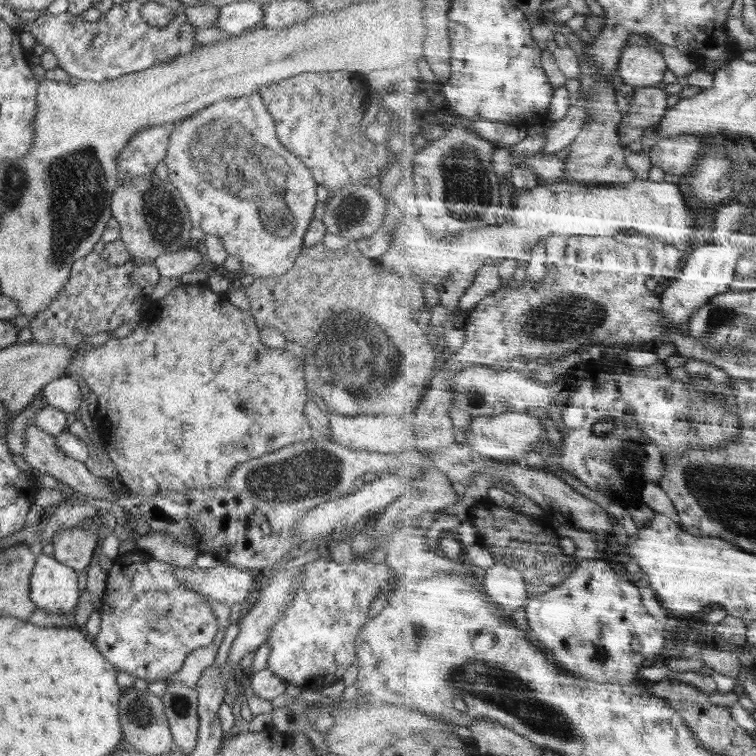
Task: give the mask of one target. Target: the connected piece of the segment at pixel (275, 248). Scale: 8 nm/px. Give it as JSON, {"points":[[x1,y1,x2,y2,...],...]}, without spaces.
{"points":[[259,91,248,96,241,96,231,99,224,99,214,104,200,109,198,113,191,117,186,117,176,124,176,130,170,136,168,150,164,156,170,182,174,185,182,201,185,203,189,212,190,221,194,228,200,228,204,233,220,237,223,247,228,255,239,257,242,261,242,270,249,276,256,277,279,277,290,271,295,264,295,259,303,250,304,236,308,231,309,225,314,220,314,211,317,205,317,182,311,175,310,169,296,156,290,152,278,139,276,135,276,125,272,114,262,102]]}

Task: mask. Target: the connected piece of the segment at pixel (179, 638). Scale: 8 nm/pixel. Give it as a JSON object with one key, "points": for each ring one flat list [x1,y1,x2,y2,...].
{"points":[[139,548,113,559,101,598,100,616,100,630,94,638,91,638,98,651,112,663,117,672,126,672,148,684,168,681,172,674,182,669,184,659,190,652,196,648,210,646,214,642,219,628,211,606,206,604,200,594,186,587,186,583,178,579,174,573,174,566,154,559]]}

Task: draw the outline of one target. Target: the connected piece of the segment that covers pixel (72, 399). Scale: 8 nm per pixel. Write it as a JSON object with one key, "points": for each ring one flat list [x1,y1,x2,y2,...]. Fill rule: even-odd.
{"points":[[68,376,49,382,41,390,40,396,42,396,46,406,54,407,65,413,76,412,84,400,80,384]]}

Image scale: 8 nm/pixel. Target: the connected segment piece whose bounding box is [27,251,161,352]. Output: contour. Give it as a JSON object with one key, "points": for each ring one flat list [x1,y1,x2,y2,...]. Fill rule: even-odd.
{"points":[[94,251,84,258,76,260,72,266,68,282,60,290,58,296,30,320,27,327,32,331,32,341,36,344,60,344,72,348,76,352,84,346,84,341,100,332,115,332,123,324,132,322,138,317,140,308,149,304,150,294,161,276,152,261,132,258,121,266,109,266]]}

